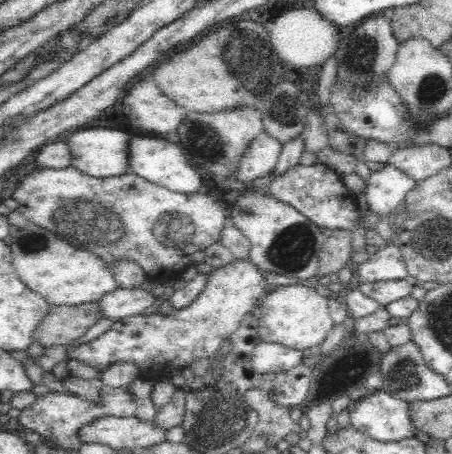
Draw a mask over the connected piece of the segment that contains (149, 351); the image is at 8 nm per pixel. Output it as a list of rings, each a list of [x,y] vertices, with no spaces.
[[[236,259],[211,272],[206,288],[188,306],[166,314],[157,311],[114,321],[100,336],[75,347],[70,357],[100,371],[118,361],[136,363],[140,371],[138,376],[152,384],[160,379],[169,379],[172,372],[181,372],[192,362],[213,355],[264,297],[267,286],[269,284],[262,271],[252,261]]]

